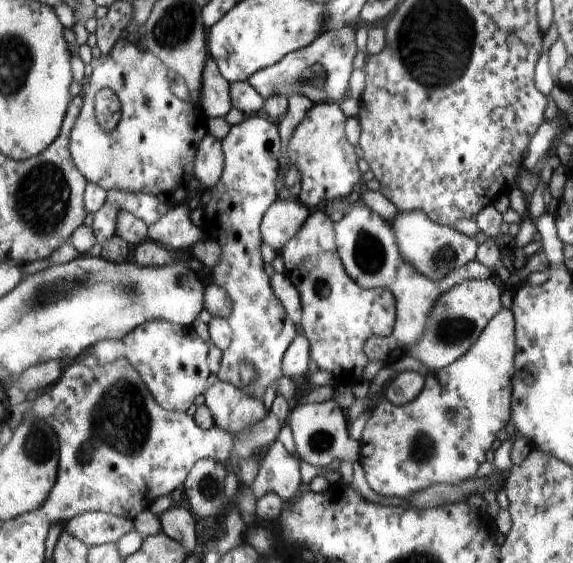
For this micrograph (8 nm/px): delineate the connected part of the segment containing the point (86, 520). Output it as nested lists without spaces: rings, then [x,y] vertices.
[[[84,513],[66,523],[64,527],[64,531],[70,531],[78,539],[82,539],[88,547],[118,543],[134,529],[136,529],[134,519],[124,519],[108,513]]]

